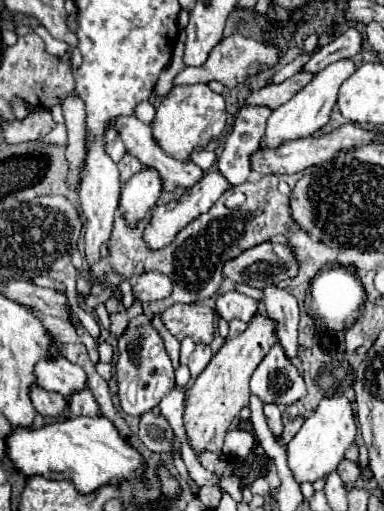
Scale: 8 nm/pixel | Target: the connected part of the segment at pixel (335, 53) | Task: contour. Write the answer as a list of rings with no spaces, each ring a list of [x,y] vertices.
[[[349,28],[347,32],[343,32],[339,38],[335,38],[333,42],[329,42],[327,46],[321,46],[311,58],[309,62],[301,68],[301,72],[309,72],[309,74],[317,74],[321,72],[327,64],[343,60],[343,58],[353,58],[357,52],[361,52],[361,34],[355,28]]]

